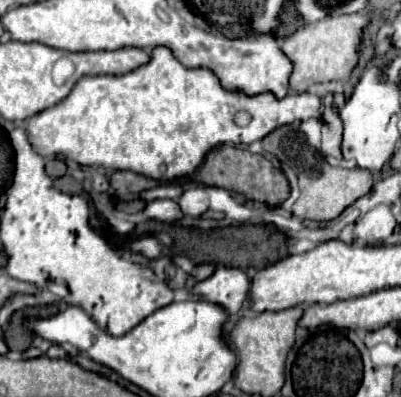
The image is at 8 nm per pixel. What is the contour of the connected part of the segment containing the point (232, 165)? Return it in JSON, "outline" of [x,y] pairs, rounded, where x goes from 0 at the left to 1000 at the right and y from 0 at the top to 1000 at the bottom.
{"outline":[[[551,368],[546,373],[546,413],[536,403],[536,378],[516,393],[511,413],[491,428],[486,448],[506,463],[526,463],[526,469],[541,469],[546,474],[561,474],[561,479],[576,479],[576,484],[596,484],[596,489],[611,489],[621,494],[626,504],[646,504],[646,509],[666,509],[666,519],[696,519],[706,514],[721,489],[726,489],[726,474],[721,474],[721,453],[716,443],[691,428],[661,393],[651,388],[626,388],[621,378],[601,378],[601,373],[586,373],[586,368]]]}

